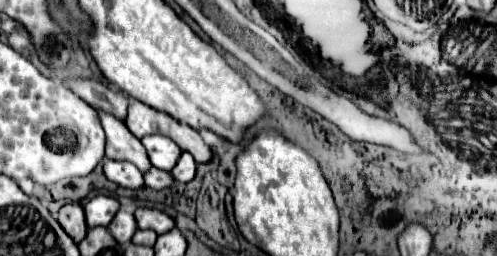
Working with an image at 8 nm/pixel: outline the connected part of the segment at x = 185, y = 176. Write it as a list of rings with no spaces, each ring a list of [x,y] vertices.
[[[182,153],[182,157],[178,159],[176,167],[172,169],[172,177],[178,179],[180,183],[188,183],[192,181],[196,175],[196,163],[194,163],[194,157],[190,153]]]

